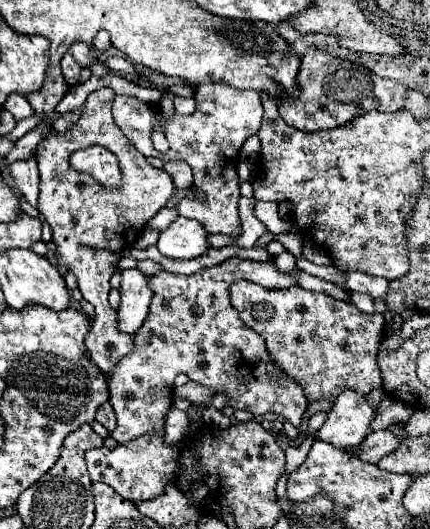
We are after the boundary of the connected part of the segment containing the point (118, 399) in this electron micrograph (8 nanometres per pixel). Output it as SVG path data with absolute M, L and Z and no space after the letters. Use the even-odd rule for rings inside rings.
M231 257L215 267L201 269L195 275L173 275L159 271L155 275L149 275L149 287L153 291L153 301L149 307L149 315L141 329L133 335L133 353L125 355L109 373L109 403L117 415L117 427L111 433L111 437L117 443L127 443L131 439L137 439L139 435L145 435L153 429L163 429L165 425L165 413L171 407L171 387L173 379L179 373L185 373L189 381L195 381L199 385L209 387L213 393L223 393L229 397L229 405L233 409L245 409L253 415L265 415L265 413L283 413L291 421L291 425L299 427L301 417L307 409L307 399L303 395L301 385L289 377L267 353L265 341L259 333L249 329L241 319L239 313L229 305L229 285L237 279L247 279L253 283L259 283L261 287L269 289L287 289L297 285L297 271L283 273L275 267L273 261L249 261Z

